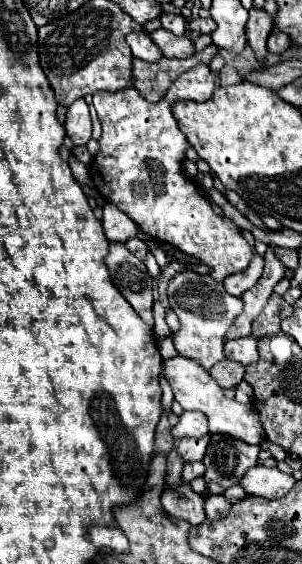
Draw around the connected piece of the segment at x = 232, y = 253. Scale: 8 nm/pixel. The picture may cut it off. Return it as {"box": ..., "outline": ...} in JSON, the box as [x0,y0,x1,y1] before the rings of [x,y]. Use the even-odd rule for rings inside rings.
{"box":[89,64,253,282],"outline":[[[201,64],[201,66],[195,66],[189,72],[181,74],[169,86],[165,96],[157,104],[147,102],[135,88],[125,88],[125,90],[113,92],[113,94],[105,94],[105,92],[93,94],[93,106],[101,120],[103,136],[99,140],[99,152],[89,166],[89,174],[91,174],[95,188],[103,194],[103,198],[107,202],[113,202],[121,212],[125,212],[149,238],[153,238],[155,242],[171,244],[177,250],[181,250],[183,254],[189,254],[189,256],[201,260],[203,264],[207,264],[211,268],[211,276],[221,282],[229,274],[235,274],[235,272],[241,272],[247,268],[247,264],[253,258],[253,248],[245,242],[245,238],[241,236],[241,230],[231,220],[219,218],[211,210],[207,196],[189,178],[185,178],[181,164],[183,164],[183,154],[187,150],[187,142],[171,114],[171,106],[177,100],[205,102],[211,98],[213,90],[215,90],[215,78],[213,78],[209,66]]]}

